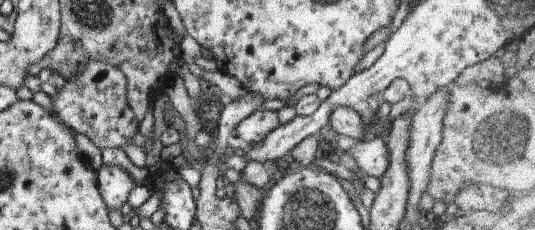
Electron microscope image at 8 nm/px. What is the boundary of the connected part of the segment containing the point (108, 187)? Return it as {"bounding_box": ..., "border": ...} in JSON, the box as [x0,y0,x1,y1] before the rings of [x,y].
{"bounding_box":[94,164,136,211],"border":[[[102,164],[94,171],[96,185],[107,211],[121,208],[121,205],[126,202],[129,190],[136,185],[135,182],[124,168],[117,165]]]}

